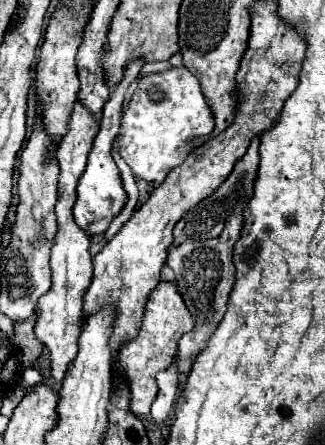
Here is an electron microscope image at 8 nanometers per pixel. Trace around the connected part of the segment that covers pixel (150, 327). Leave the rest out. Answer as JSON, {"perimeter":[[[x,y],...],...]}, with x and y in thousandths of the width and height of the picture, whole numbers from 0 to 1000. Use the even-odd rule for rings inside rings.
{"perimeter":[[[492,631],[480,640],[480,649],[455,663],[449,676],[449,694],[443,694],[443,717],[437,717],[437,735],[431,748],[412,766],[388,771],[357,807],[357,829],[394,852],[400,861],[400,924],[412,933],[455,933],[462,928],[462,910],[480,897],[486,883],[486,865],[474,843],[486,834],[517,829],[517,820],[535,811],[542,802],[542,775],[548,762],[578,748],[597,735],[591,708],[578,703],[578,690],[566,685],[566,672],[554,667],[554,658],[542,654],[535,636],[505,636]]]}

